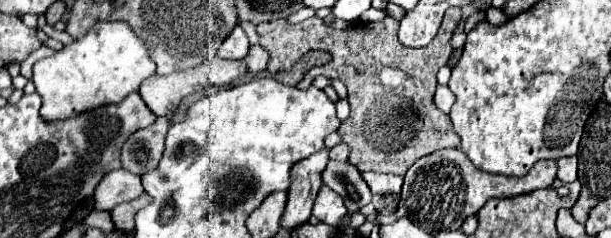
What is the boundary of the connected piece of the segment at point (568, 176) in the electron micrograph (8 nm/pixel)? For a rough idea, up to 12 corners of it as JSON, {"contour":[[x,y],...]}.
{"contour":[[576,155],[558,159],[558,179],[576,181]]}

